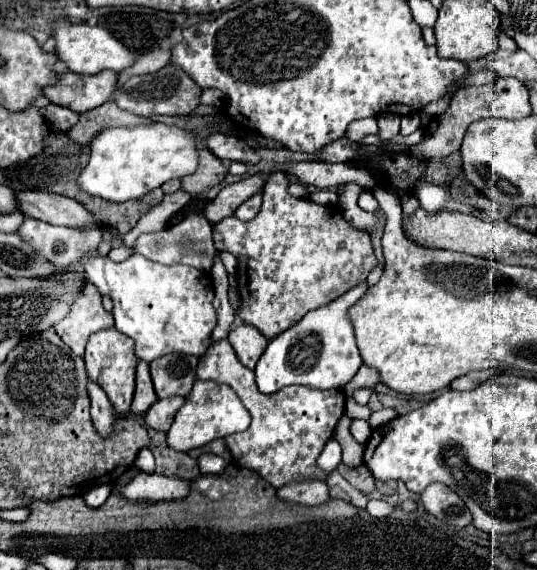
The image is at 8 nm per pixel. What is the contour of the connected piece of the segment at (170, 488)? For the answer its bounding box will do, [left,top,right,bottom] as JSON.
[123,473,189,499]

